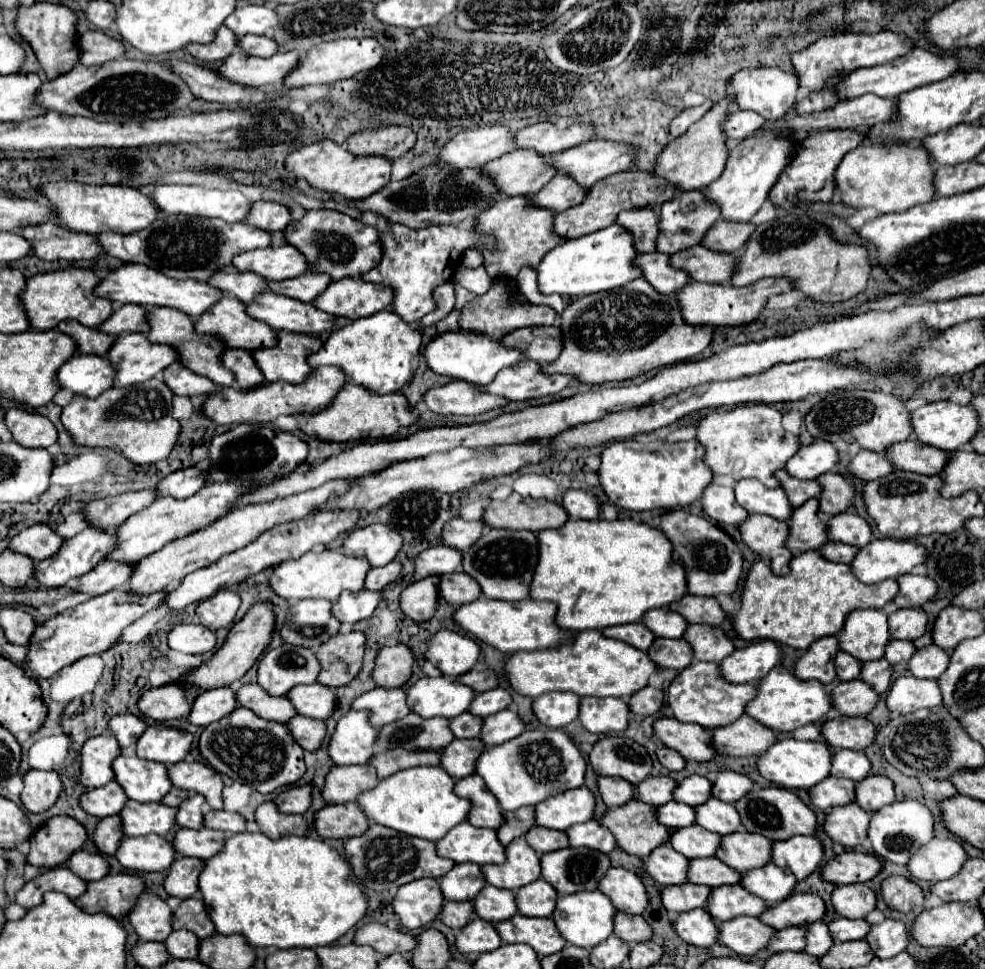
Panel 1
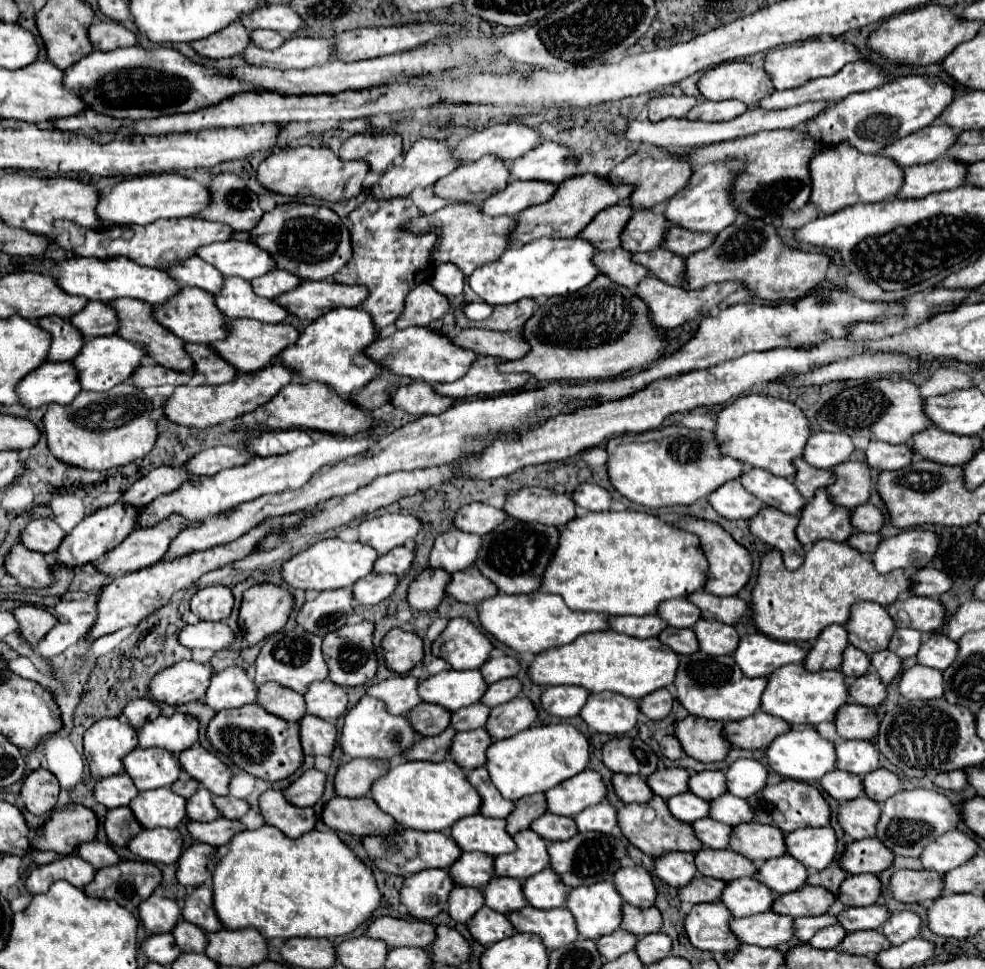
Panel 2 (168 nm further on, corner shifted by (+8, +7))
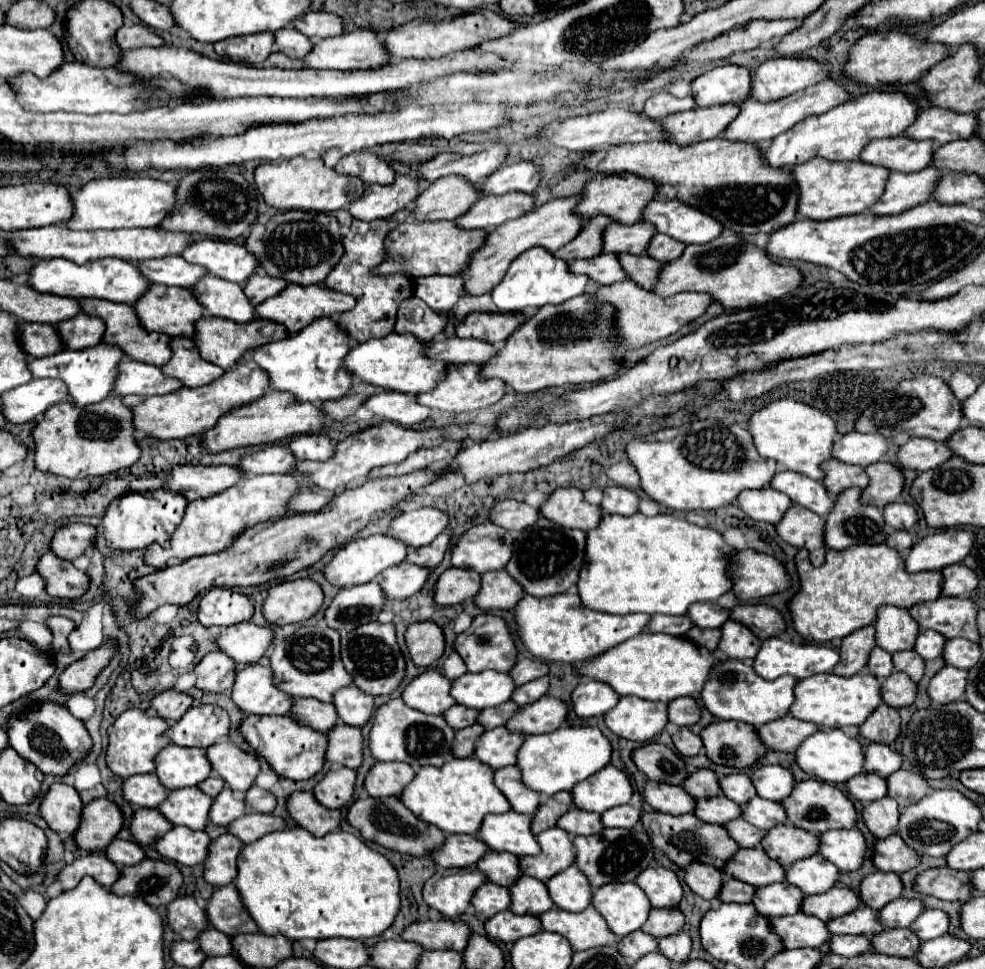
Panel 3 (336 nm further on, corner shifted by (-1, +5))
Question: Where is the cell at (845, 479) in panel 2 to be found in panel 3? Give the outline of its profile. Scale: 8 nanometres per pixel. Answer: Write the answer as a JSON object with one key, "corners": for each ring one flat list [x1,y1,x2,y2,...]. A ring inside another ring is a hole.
{"corners":[[879,461,879,463,869,465,865,471,869,475,869,485,863,491,865,505,885,507,901,497,903,485,905,485,905,475,897,465]]}

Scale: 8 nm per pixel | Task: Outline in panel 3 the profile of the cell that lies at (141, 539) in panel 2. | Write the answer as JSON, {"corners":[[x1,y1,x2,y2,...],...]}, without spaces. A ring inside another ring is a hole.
{"corners":[[301,471,285,473,285,475,253,475,243,477,237,485,225,489,223,493,217,493,215,497,191,501,187,505,185,517,181,525,177,527,177,533,173,533,169,547,161,545,149,545,145,553,145,561,153,565,155,569,165,569,167,559,179,557,189,559,195,555,207,555,207,553,219,553,221,549,229,549,229,545,237,539,237,533,243,533,245,529,289,515,289,501,303,493,303,491,317,491,317,487,309,481,309,477]]}

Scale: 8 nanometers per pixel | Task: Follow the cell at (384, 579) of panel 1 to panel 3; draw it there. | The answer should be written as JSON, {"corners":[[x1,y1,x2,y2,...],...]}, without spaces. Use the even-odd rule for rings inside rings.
{"corners":[[443,531,431,545,411,549,407,555,407,561,415,565,423,565,423,567,437,567,443,561,449,547,451,547,451,535]]}

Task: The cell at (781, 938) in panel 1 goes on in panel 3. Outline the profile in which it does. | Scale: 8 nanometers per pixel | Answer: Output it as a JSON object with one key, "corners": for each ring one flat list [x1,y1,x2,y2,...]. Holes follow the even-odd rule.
{"corners":[[863,907,849,915,837,917,833,921,829,921,827,927,833,935,869,935,869,937,873,937,885,929,877,921,877,911,873,911,869,907]]}

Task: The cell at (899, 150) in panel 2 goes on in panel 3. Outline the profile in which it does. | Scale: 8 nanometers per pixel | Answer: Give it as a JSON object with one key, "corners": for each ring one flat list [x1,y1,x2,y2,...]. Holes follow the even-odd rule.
{"corners":[[903,135,889,139,873,139,861,151,861,161,901,173,921,171,929,167,931,159,933,141,913,141]]}

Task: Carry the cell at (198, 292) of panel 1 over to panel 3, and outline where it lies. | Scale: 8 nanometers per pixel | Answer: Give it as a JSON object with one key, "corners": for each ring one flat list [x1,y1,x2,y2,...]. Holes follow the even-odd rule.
{"corners":[[105,257,97,261,87,261,83,265,77,265,73,261,65,259,43,259,29,271,29,287,33,287,39,293,53,293,61,297,95,297,95,299,107,299,113,303,135,303,147,289,149,281,139,273,139,269,133,263,127,263,123,259]]}

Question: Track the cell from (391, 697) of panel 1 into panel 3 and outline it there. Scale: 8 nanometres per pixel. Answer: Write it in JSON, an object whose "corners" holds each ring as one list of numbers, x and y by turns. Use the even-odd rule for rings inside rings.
{"corners":[[425,671,405,687,403,701,417,711,443,715,449,707,455,705,449,689,451,681,445,675,439,671]]}

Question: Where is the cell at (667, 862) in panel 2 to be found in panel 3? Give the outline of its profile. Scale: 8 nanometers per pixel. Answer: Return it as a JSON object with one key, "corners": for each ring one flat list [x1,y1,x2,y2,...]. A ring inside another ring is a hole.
{"corners":[[691,863,689,869,685,871,685,883,699,897,713,901,713,899,719,897,719,891,721,891,721,885,723,885,723,875,715,867]]}

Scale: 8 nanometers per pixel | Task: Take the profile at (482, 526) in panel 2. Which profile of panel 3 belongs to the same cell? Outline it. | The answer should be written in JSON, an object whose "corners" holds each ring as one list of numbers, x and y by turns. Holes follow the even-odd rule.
{"corners":[[505,499,495,505,489,519,495,525,501,525,505,529,519,531,519,529,527,529,529,525,533,525,539,517,541,517,541,511,537,507,531,507,527,503,519,503,513,499]]}

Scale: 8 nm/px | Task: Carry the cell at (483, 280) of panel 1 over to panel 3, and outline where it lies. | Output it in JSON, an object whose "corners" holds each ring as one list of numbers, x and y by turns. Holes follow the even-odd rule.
{"corners":[[533,247,525,253,521,253,511,263,511,267,507,269,501,283,491,291,491,297,501,313,517,313,517,311,525,311,525,309,539,309,547,303,559,305,571,297,577,297,577,295,585,293,587,281,589,279,585,275,569,273,565,261,553,257,549,251,545,251,541,247]]}

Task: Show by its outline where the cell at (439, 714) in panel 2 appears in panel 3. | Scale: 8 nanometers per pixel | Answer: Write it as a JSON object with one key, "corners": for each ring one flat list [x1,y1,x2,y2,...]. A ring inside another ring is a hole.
{"corners":[[453,705,449,711,445,711,443,715,447,719,447,723,453,727,453,729,465,729,469,725,473,725,479,717,479,711,477,709,469,709,465,705]]}

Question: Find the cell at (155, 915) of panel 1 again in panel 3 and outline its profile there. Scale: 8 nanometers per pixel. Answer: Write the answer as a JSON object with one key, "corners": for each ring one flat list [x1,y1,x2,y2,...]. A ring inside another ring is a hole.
{"corners":[[177,897,167,905,169,927,185,941,195,941,209,925,205,909,201,909,193,897]]}

